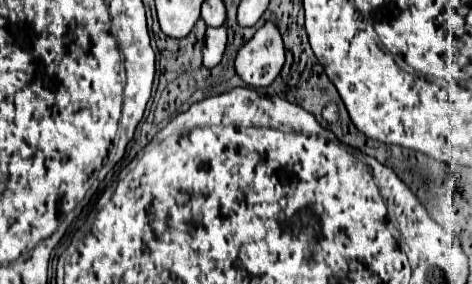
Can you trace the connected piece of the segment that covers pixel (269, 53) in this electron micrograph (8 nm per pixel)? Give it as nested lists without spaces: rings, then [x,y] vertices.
[[[268,21],[238,51],[236,73],[250,87],[270,85],[284,65],[284,41],[276,23]]]

